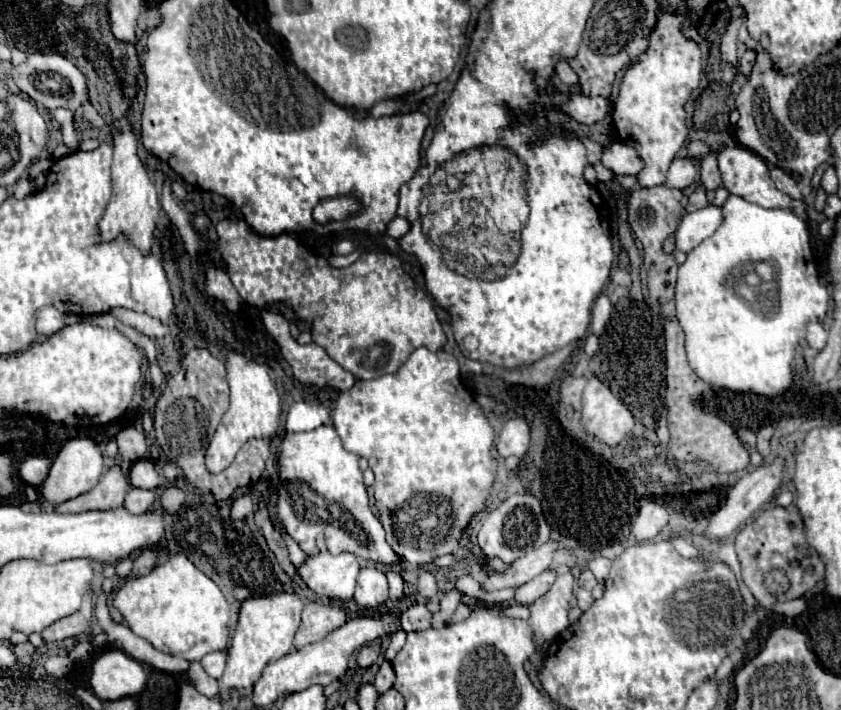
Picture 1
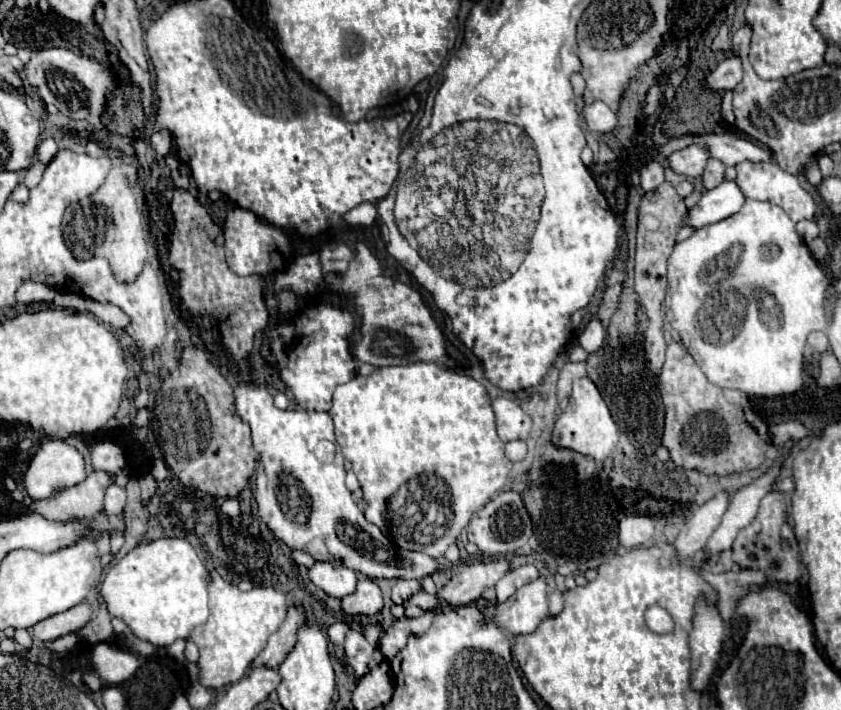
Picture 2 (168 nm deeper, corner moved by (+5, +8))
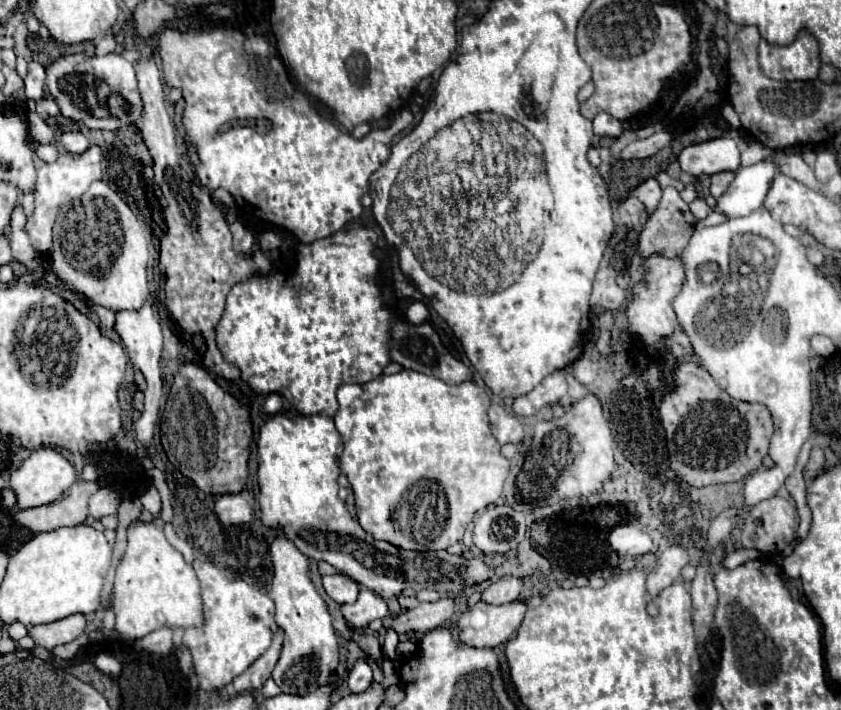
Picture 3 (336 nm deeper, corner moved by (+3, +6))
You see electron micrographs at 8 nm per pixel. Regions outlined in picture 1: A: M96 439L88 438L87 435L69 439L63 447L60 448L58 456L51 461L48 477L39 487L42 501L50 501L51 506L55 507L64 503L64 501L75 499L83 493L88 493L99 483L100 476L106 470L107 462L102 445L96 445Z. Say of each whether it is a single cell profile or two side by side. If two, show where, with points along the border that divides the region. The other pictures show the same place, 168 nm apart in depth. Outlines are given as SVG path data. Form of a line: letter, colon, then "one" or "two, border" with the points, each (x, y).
A: one

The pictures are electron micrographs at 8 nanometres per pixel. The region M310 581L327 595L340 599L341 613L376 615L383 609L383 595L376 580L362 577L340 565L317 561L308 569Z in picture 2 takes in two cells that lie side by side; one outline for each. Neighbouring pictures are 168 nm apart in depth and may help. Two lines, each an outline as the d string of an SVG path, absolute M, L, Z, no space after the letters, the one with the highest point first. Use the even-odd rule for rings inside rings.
M317 561L308 569L310 581L327 595L343 599L354 593L359 574L352 569L343 568L330 562Z
M359 575L355 592L340 599L339 611L347 615L376 615L379 617L384 606L383 600L382 591L376 580Z

